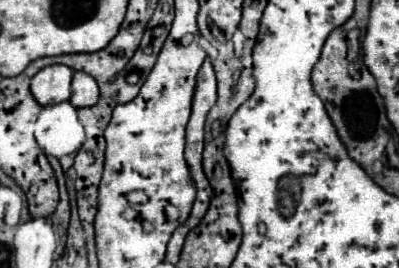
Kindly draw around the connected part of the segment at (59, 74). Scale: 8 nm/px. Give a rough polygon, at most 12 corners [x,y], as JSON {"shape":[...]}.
{"shape":[[47,66],[33,76],[31,92],[41,106],[71,96],[73,70]]}

